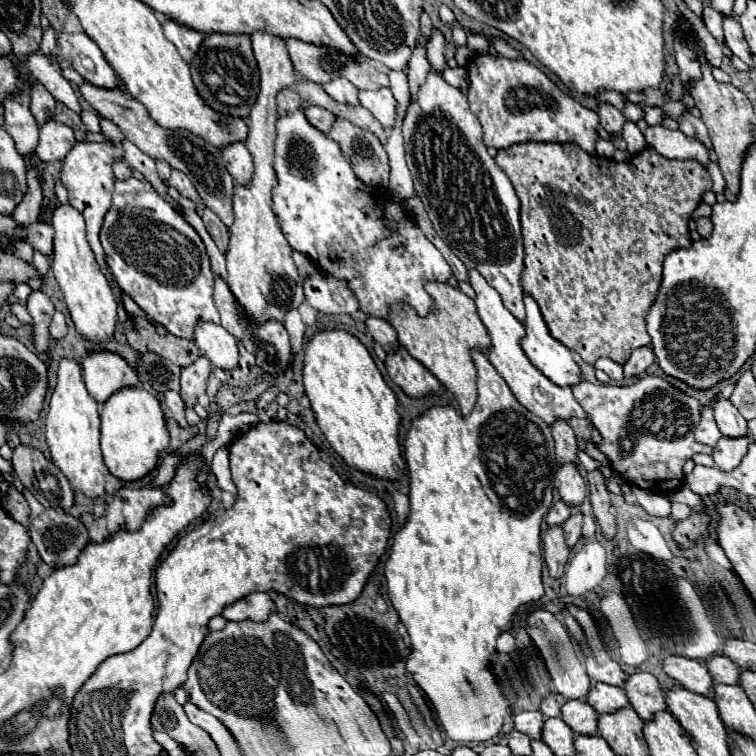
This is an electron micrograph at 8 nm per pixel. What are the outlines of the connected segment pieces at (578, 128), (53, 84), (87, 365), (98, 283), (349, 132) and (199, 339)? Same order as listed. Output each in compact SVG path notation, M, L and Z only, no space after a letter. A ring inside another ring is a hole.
M475 56L469 64L469 106L483 126L485 146L509 148L519 142L575 142L595 154L599 118L593 110L561 92L537 66L527 60Z
M37 52L37 54L29 56L27 68L37 78L37 82L41 82L53 94L55 100L63 102L67 108L71 108L77 114L81 112L81 106L77 102L77 96L75 96L71 84L59 74L59 64L57 62L51 62L49 58L45 58Z
M91 350L83 356L83 380L87 392L103 404L113 392L125 386L139 386L137 372L115 352L109 350Z
M59 204L53 212L51 226L55 230L53 274L63 290L63 298L69 308L73 324L89 340L97 340L97 342L109 340L113 336L115 324L117 324L117 302L109 288L109 282L105 280L105 276L101 276L101 270L97 268L93 250L87 244L85 220L83 220L81 212L77 212L77 208L73 208L71 204Z
M337 118L327 136L341 146L345 160L353 164L353 172L363 184L389 188L387 152L373 132L365 132L363 128Z
M201 322L195 328L195 342L201 356L209 358L213 366L221 370L233 370L239 364L237 340L215 322Z

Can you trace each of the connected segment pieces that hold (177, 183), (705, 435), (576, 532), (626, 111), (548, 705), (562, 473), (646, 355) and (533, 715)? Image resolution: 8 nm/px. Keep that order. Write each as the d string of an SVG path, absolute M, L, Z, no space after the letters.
M173 170L173 174L171 174L171 178L169 178L169 182L167 182L169 186L173 186L173 188L177 188L179 190L179 194L181 196L185 196L185 198L191 198L193 202L201 202L201 196L197 194L197 190L193 188L193 182L183 174L183 172L179 172L179 170Z
M707 408L707 410L703 410L703 414L701 414L701 422L699 422L697 430L695 430L695 440L701 442L701 444L715 446L719 438L721 438L721 430L719 430L717 424L715 424L715 418L713 418L711 408Z
M575 510L563 524L563 530L565 530L565 538L567 538L567 544L569 546L575 546L577 540L581 538L581 524L583 524L583 514L579 510Z
M630 102L625 105L622 113L628 121L635 123L644 117L641 106Z
M543 698L541 700L541 712L545 716L561 716L561 706L565 704L565 698Z
M573 462L559 466L557 478L559 478L561 500L565 500L573 508L579 506L583 502L583 498L587 496L587 484L585 484L583 476L579 474L577 466Z
M641 346L641 348L633 350L629 360L623 364L625 376L639 376L639 374L643 374L653 362L655 362L655 356L653 356L651 346Z
M519 712L515 714L513 722L515 722L515 730L527 734L529 738L537 738L537 740L541 738L541 726L545 722L541 712Z

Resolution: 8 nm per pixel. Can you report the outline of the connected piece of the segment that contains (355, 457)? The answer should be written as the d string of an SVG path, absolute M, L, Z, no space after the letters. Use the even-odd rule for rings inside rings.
M339 328L317 332L305 348L303 384L321 432L349 466L379 478L401 478L405 462L399 448L397 398L357 336Z

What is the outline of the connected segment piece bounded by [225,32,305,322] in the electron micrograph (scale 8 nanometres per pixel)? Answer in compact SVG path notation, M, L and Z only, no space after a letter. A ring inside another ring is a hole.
M255 32L251 34L251 44L261 72L261 90L247 120L249 136L245 140L245 146L253 156L255 172L249 186L235 186L233 192L235 222L229 228L229 248L225 254L229 272L227 284L235 294L237 302L253 320L263 322L275 318L283 322L283 316L289 310L299 308L305 302L303 278L295 268L289 242L285 240L281 226L277 224L277 214L273 212L273 184L277 184L277 174L273 172L273 144L277 140L275 98L281 88L293 86L297 82L297 72L293 70L293 64L285 50L285 42L281 38L269 36L265 32Z

